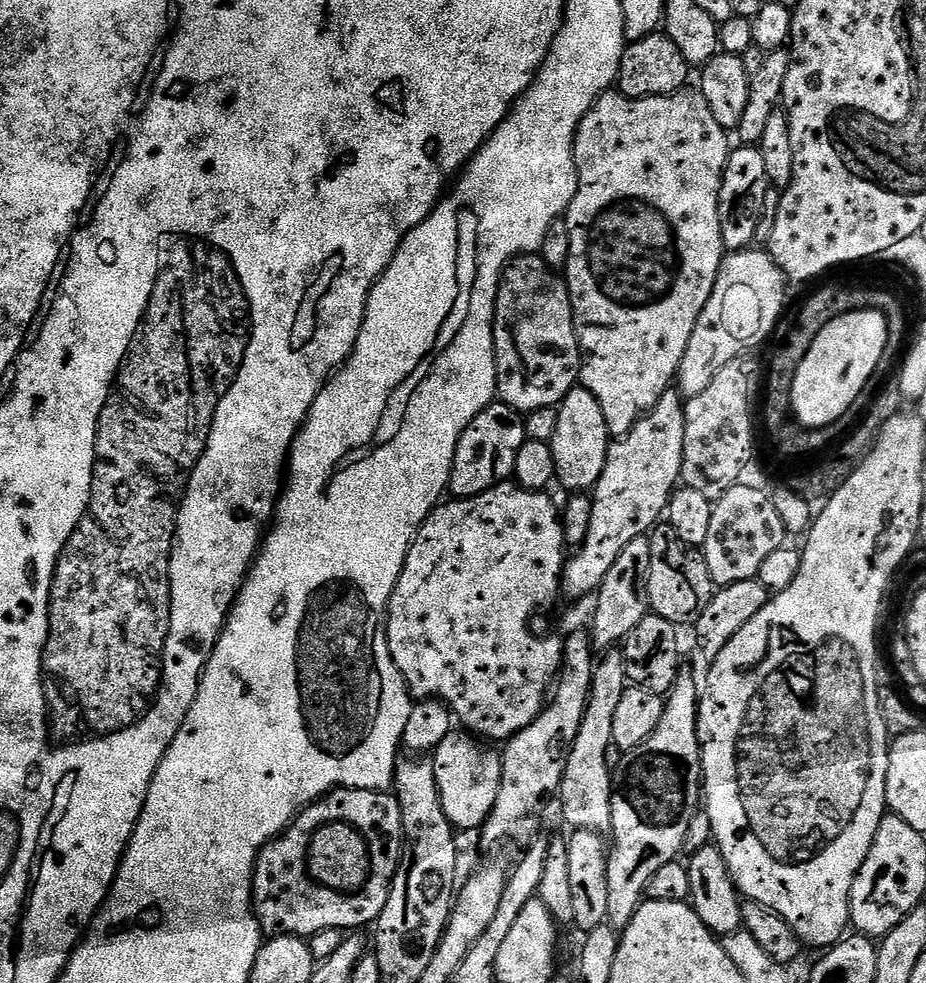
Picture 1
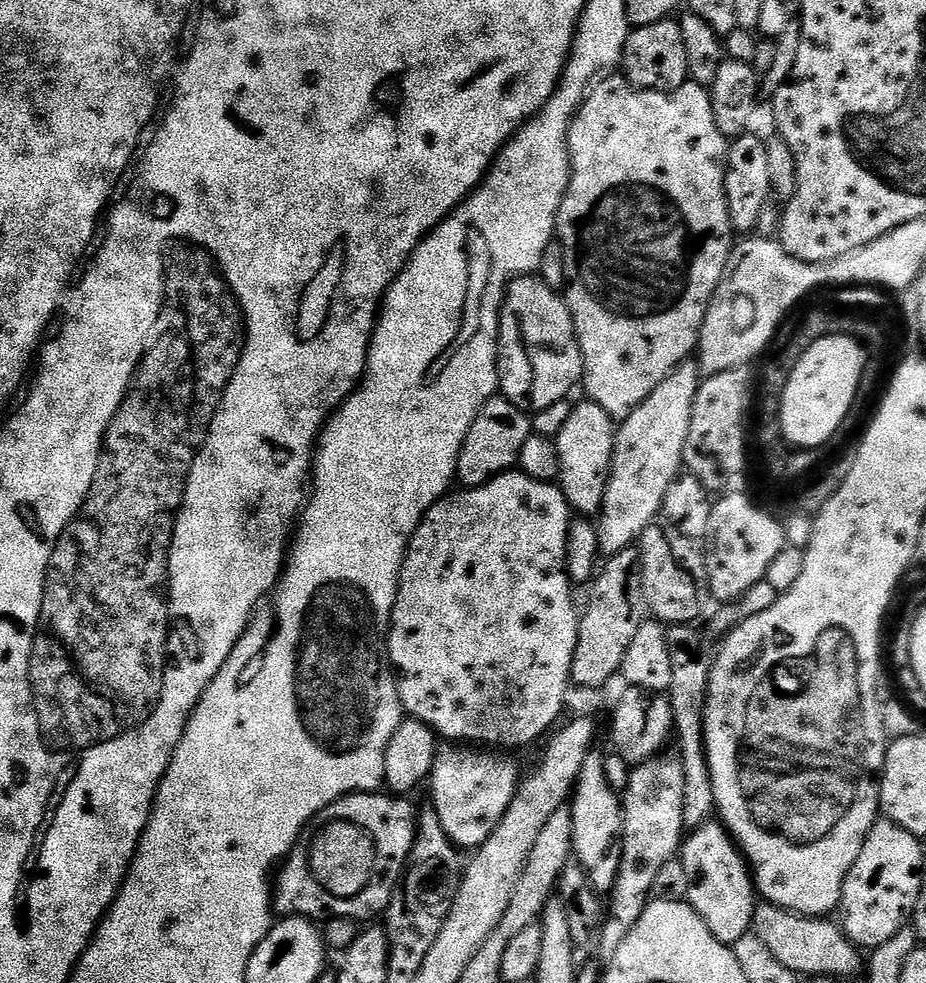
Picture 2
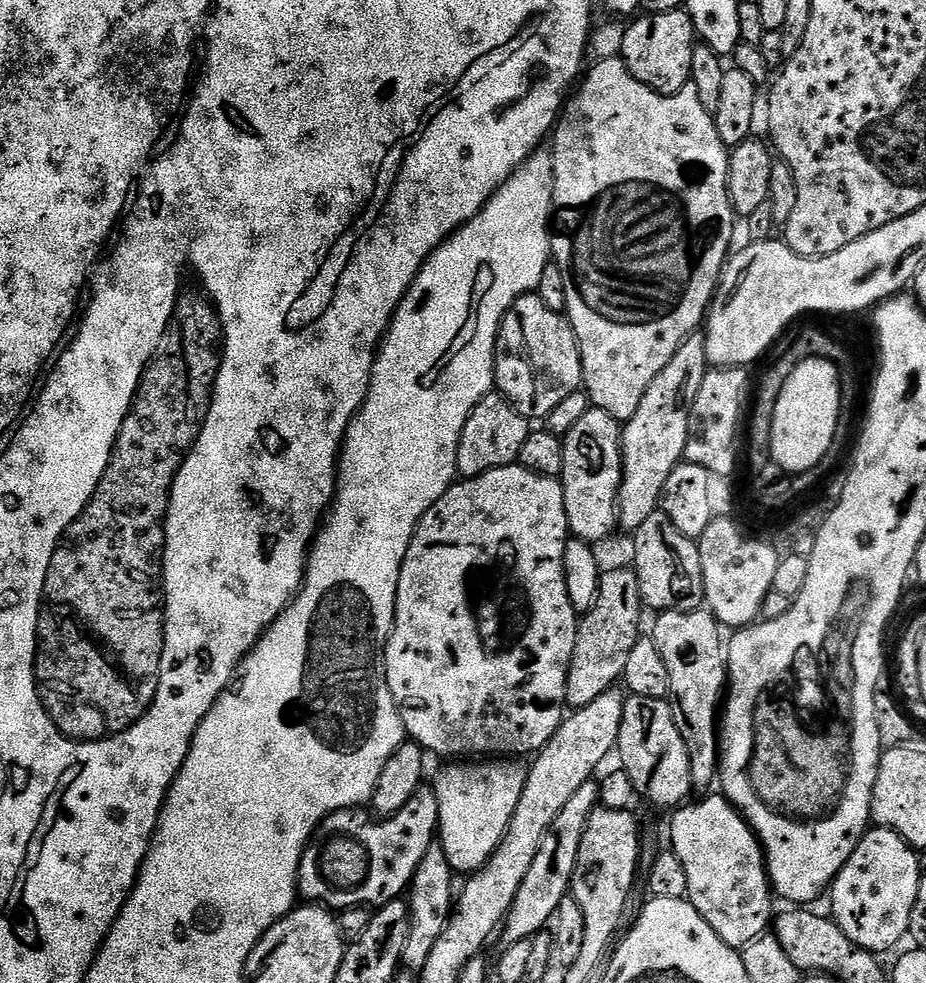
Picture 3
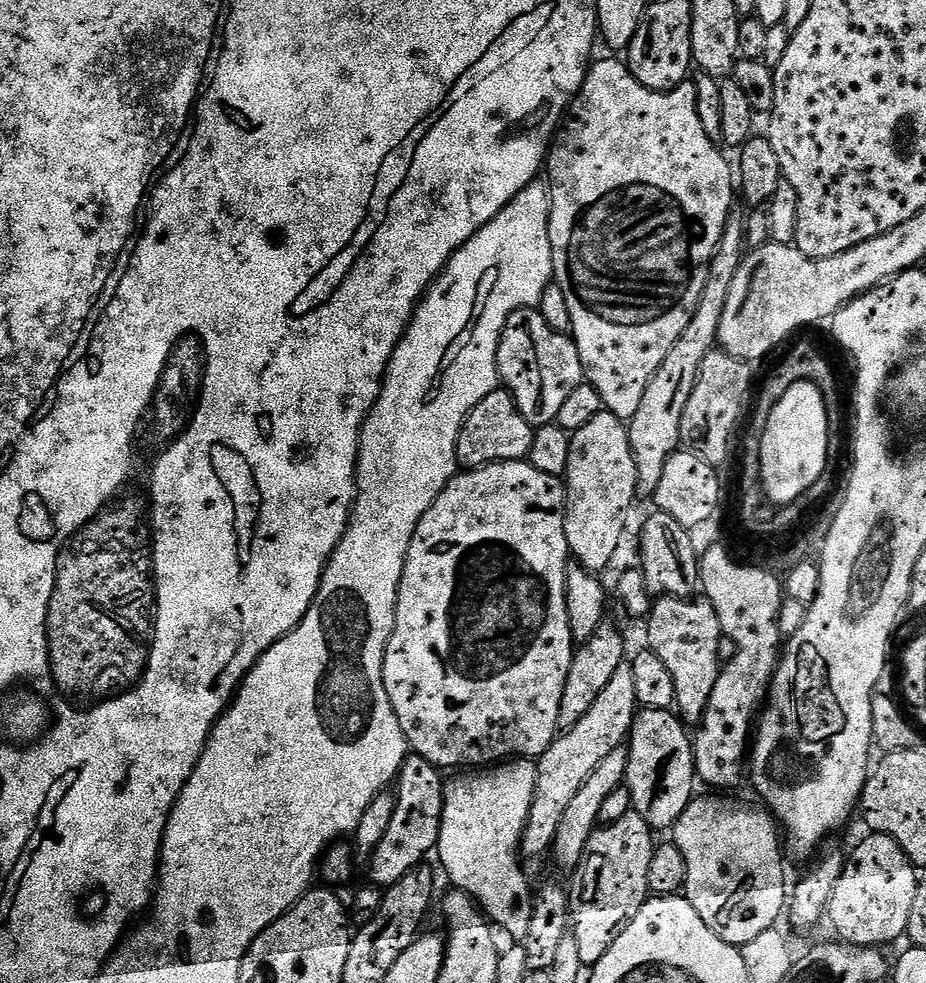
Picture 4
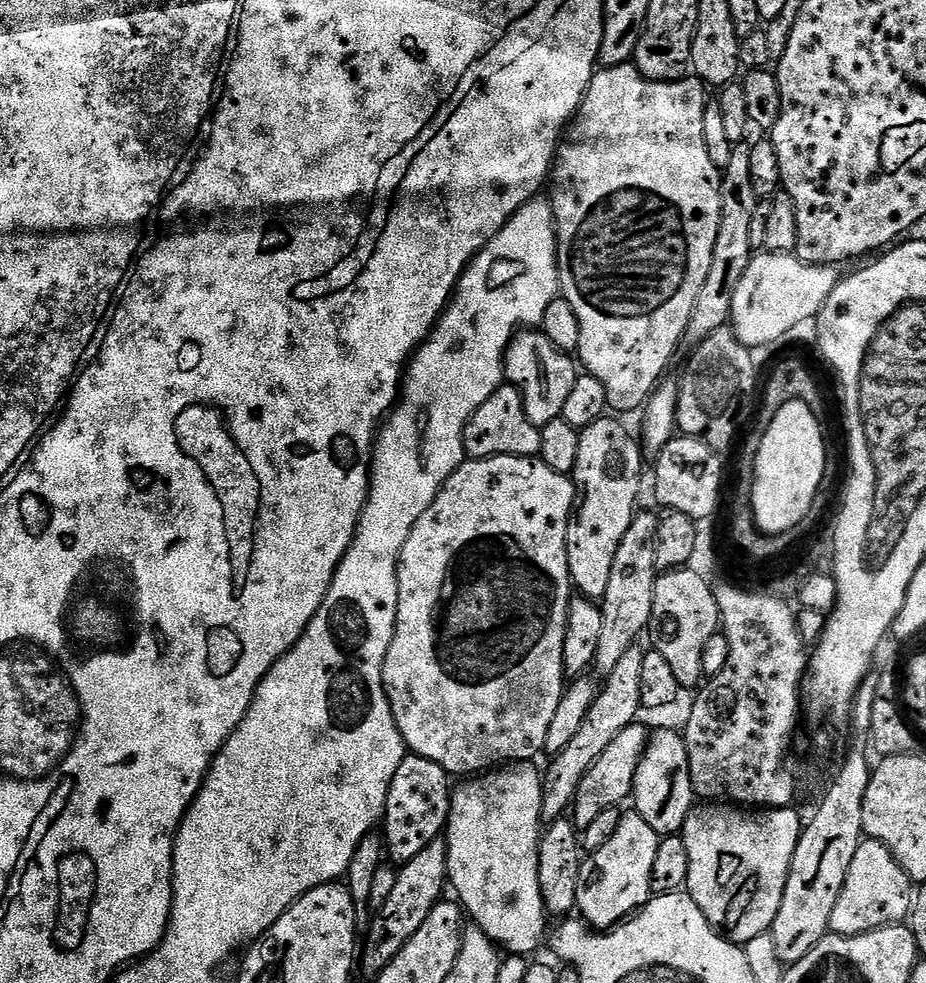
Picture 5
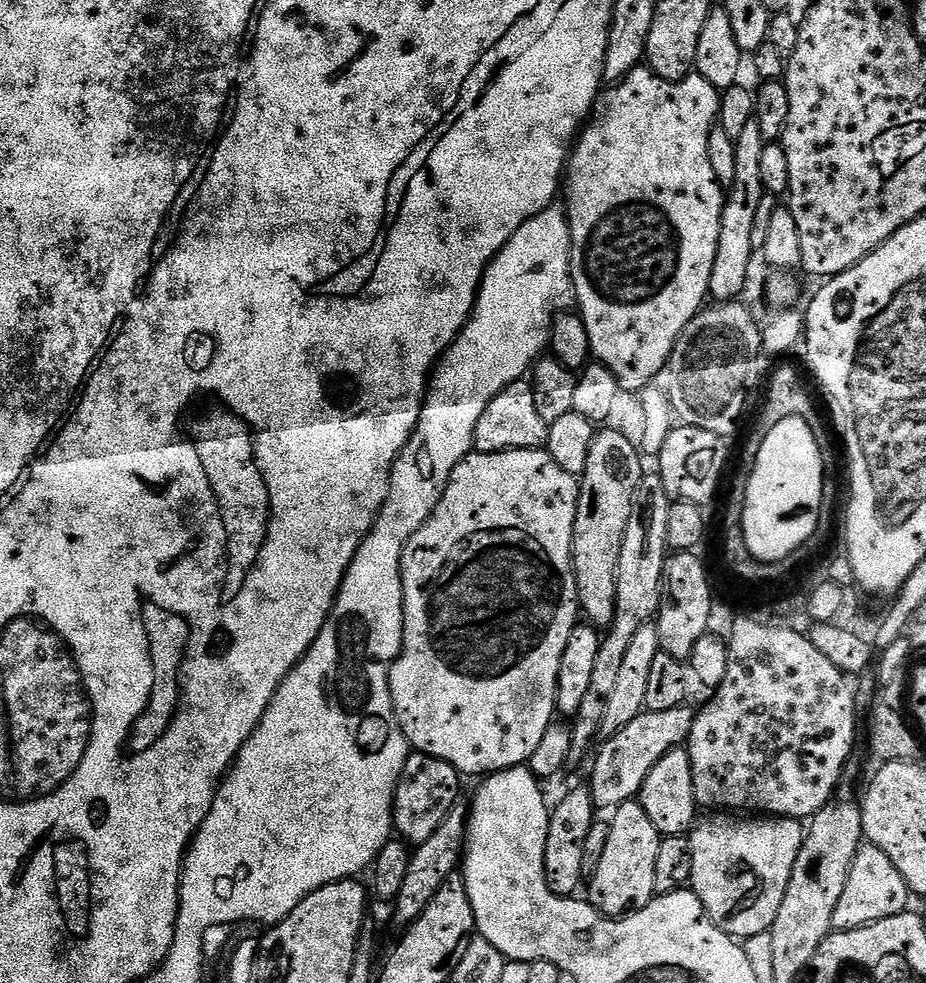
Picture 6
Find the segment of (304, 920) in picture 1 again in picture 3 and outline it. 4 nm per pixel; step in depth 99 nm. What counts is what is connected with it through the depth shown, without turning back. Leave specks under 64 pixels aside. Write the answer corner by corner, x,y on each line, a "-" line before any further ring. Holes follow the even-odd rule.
422,786
416,796
398,810
398,814
376,819
371,811
359,808
343,808
330,814
316,827
314,839
304,848
302,862
298,870
296,887
305,901
315,902
329,910
359,908
361,906
379,906
399,900
407,893
418,862
426,858
426,850
437,839
440,827
440,811
435,787

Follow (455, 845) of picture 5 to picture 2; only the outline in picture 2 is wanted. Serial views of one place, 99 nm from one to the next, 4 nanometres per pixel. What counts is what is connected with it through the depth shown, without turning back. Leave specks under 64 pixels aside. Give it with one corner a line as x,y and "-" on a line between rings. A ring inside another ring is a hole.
448,746
445,752
443,749
437,755
432,767
431,807
435,808
438,818
442,818
446,834
460,850
475,850
490,838
516,793
518,775
515,762
503,760
500,754
487,756
484,752
487,751
473,750
468,746

